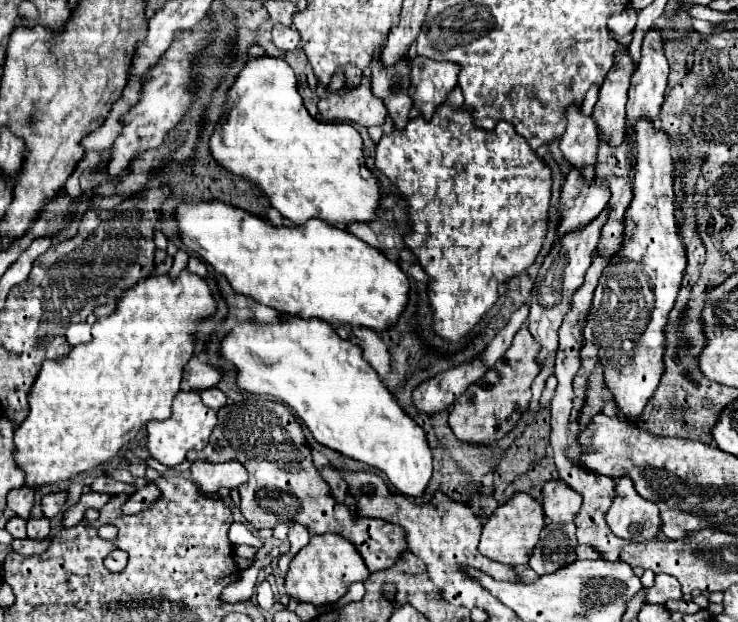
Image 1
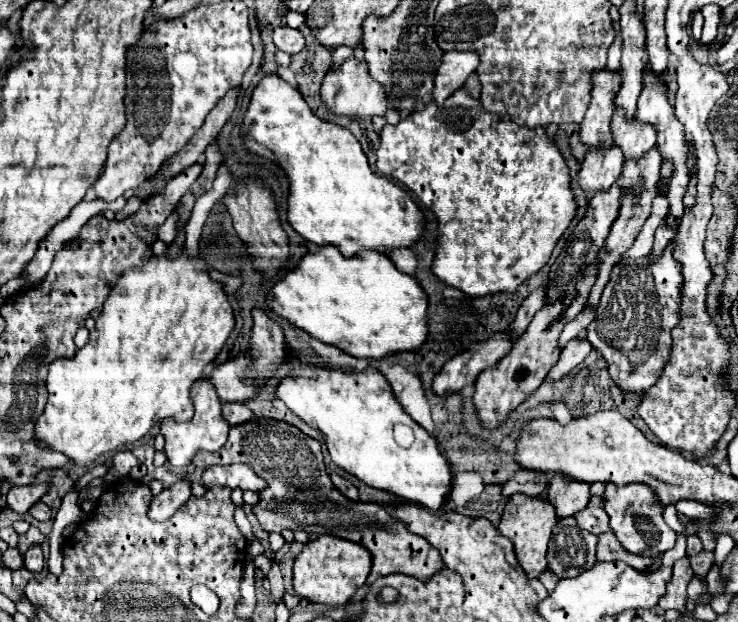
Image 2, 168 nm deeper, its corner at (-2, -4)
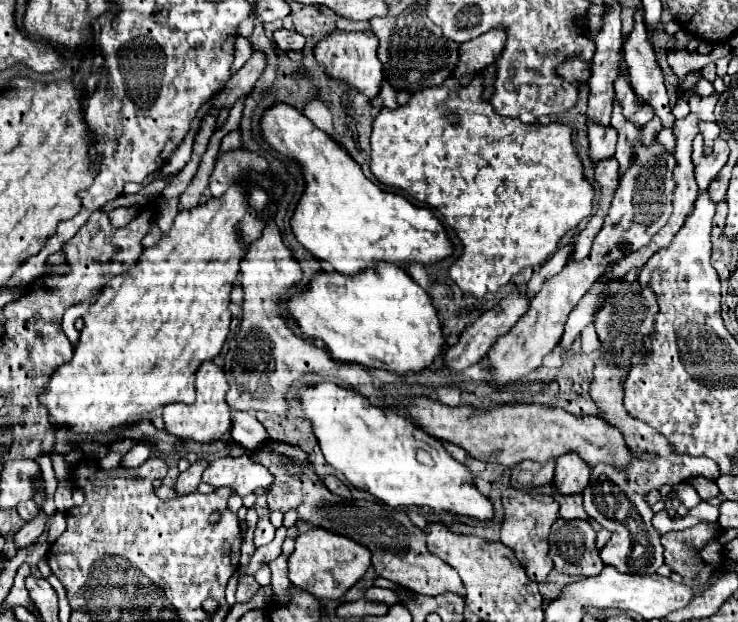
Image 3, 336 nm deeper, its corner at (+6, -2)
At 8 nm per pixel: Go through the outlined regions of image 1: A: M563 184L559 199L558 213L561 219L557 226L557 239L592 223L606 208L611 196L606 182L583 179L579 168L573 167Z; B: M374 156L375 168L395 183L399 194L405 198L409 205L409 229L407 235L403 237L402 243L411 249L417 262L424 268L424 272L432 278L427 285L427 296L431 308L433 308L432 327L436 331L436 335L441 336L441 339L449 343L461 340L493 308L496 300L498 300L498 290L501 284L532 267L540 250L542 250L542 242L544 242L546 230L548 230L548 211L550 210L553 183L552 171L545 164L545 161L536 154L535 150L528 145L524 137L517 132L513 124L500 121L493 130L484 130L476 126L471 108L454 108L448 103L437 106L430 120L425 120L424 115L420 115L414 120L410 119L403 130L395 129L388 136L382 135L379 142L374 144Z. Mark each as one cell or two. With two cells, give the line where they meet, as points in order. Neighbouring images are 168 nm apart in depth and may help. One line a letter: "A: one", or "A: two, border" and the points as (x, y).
A: one
B: one

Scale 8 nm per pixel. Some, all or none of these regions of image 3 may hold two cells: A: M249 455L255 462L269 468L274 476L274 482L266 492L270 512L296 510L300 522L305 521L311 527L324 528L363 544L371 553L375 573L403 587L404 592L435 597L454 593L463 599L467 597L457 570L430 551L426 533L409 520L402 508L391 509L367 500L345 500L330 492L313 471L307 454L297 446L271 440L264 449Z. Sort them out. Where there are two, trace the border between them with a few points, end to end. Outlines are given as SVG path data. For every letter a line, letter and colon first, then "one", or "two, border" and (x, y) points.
A: one

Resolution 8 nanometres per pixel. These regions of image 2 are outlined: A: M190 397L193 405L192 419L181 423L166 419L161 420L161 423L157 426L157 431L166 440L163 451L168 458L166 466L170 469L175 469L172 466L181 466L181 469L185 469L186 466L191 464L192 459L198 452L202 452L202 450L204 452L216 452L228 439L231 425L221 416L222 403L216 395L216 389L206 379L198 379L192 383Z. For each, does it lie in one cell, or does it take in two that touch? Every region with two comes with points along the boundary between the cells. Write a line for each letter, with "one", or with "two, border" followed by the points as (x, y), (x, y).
A: one

